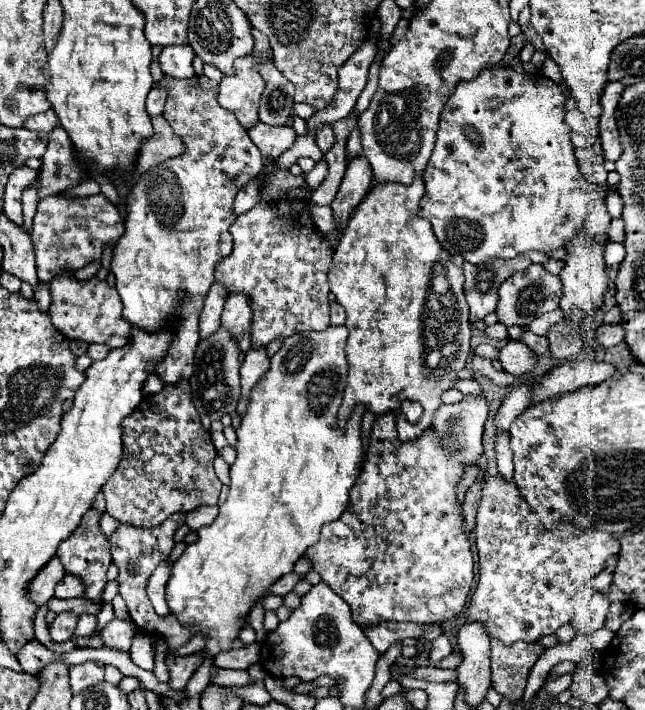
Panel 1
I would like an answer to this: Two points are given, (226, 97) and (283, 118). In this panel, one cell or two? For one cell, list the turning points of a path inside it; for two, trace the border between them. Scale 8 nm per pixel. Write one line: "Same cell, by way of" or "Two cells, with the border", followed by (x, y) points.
Two cells, with the border (259, 121), (258, 109), (260, 108), (260, 99), (265, 89), (265, 83), (260, 71), (258, 71), (258, 65), (267, 60)

